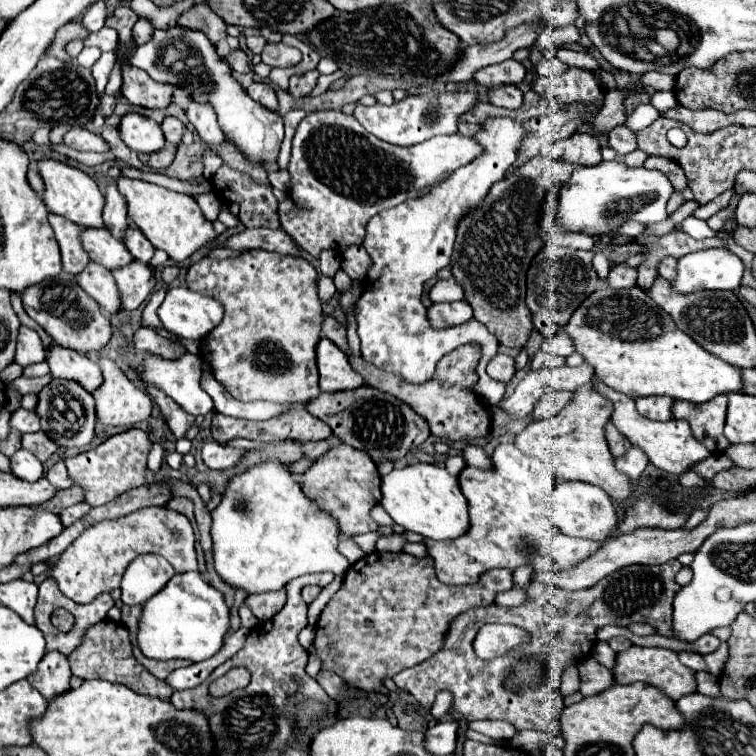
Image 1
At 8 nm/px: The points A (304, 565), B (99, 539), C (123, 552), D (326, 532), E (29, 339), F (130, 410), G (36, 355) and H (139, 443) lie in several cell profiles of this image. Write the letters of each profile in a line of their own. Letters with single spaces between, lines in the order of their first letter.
A D
B C
E G
F
H

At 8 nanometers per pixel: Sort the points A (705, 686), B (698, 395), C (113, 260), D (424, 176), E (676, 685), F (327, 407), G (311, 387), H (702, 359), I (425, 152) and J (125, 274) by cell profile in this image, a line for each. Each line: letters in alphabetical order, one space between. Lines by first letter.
A
B H
C
D I
E
F
G
J

